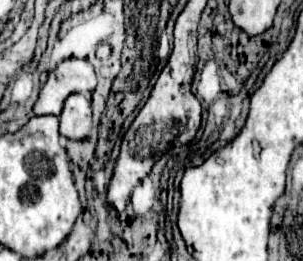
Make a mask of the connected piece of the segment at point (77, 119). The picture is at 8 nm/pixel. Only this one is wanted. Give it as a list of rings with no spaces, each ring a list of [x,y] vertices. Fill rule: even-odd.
[[[71,95],[65,101],[63,113],[59,115],[59,133],[67,139],[87,139],[91,135],[93,127],[93,113],[91,113],[91,101],[87,95]]]

